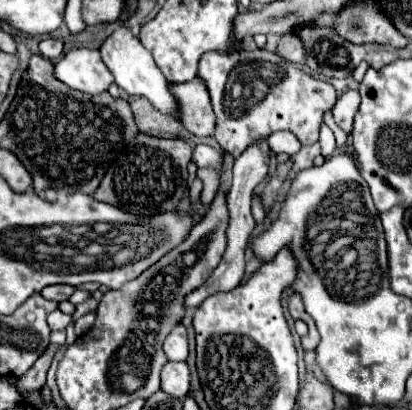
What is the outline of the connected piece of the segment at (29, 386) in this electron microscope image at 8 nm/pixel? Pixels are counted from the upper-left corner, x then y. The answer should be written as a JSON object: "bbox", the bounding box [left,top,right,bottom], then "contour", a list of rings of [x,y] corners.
{"bbox":[16,346,56,392],"contour":[[[48,346],[48,350],[34,362],[34,366],[24,376],[18,376],[16,388],[20,392],[34,392],[34,390],[40,390],[46,384],[46,372],[50,368],[54,352],[56,352],[56,348]]]}

